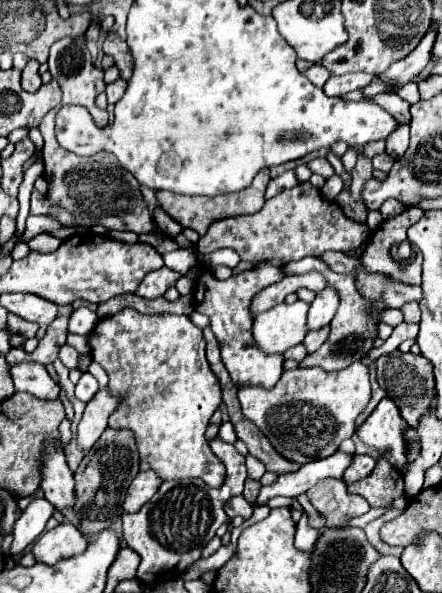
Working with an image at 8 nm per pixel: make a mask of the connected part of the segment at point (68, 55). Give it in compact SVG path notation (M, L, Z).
M86 36L82 38L62 38L58 42L54 42L54 46L50 48L50 58L48 58L48 66L50 66L50 74L52 78L56 78L60 82L62 88L62 106L66 104L76 104L76 106L84 106L90 116L94 118L94 122L98 124L98 128L108 126L108 112L100 110L96 106L96 96L100 92L104 92L104 72L98 70L92 60L90 60L90 52L86 48Z

